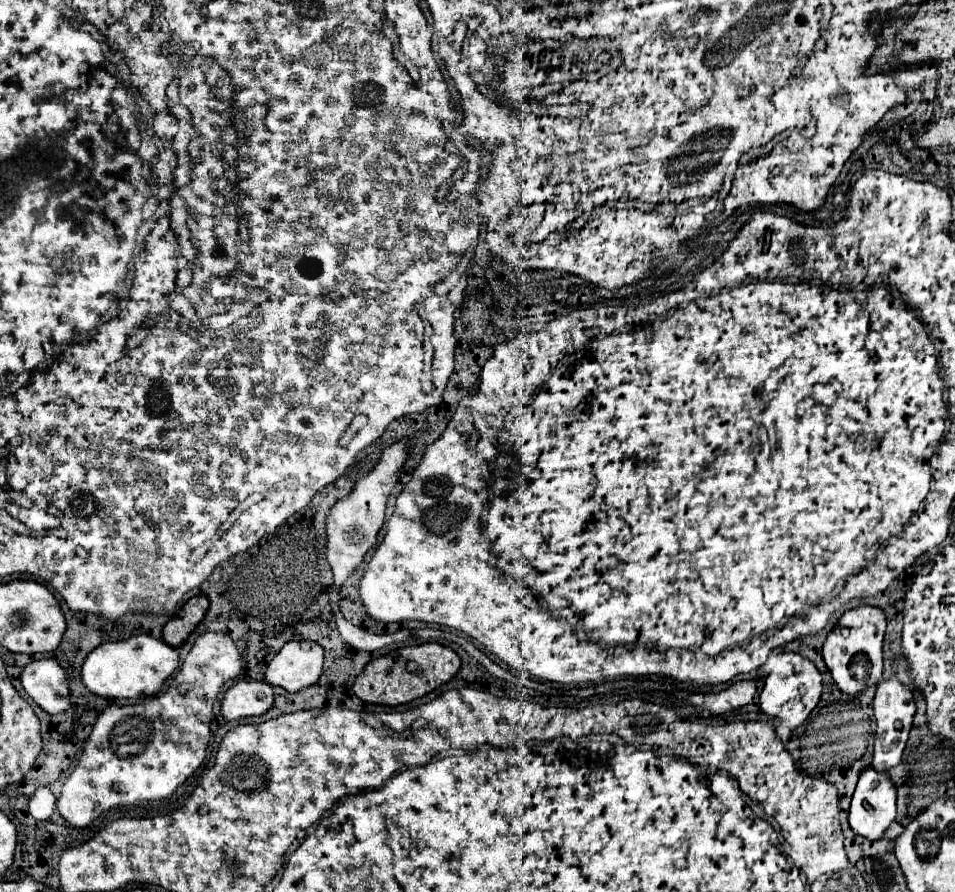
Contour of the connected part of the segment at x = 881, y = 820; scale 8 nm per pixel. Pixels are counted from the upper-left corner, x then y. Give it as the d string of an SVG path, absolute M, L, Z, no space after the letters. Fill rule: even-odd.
M873 766L861 772L857 790L851 800L849 824L855 834L877 840L895 820L895 784L889 774L877 774ZM865 806L871 806L867 810Z

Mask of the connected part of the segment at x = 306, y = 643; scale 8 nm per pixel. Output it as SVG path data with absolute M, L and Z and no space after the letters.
M293 640L287 642L279 650L279 654L269 662L265 672L265 682L271 686L281 686L287 692L299 692L301 688L307 688L317 682L317 678L321 676L321 668L323 668L323 648L311 640L303 640L303 642Z

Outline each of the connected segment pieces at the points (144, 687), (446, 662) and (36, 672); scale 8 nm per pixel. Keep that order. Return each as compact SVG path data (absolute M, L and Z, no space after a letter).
M133 634L127 640L105 642L97 646L85 660L81 678L83 684L97 696L103 698L145 698L153 696L163 682L177 670L179 654L163 640L151 638L149 634Z
M421 644L421 646L407 646L385 656L373 658L363 672L353 682L353 692L369 704L385 704L385 706L399 706L407 704L415 698L425 696L427 692L435 690L437 686L449 682L459 672L461 660L459 656L441 644Z
M53 658L33 660L21 674L25 692L47 714L61 714L69 710L69 682L65 670Z

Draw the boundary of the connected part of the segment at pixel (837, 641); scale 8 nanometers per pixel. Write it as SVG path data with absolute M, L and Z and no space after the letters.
M861 604L853 610L847 610L833 630L829 632L823 644L823 660L845 694L857 694L867 686L879 684L883 672L883 636L885 636L885 612L877 606Z

